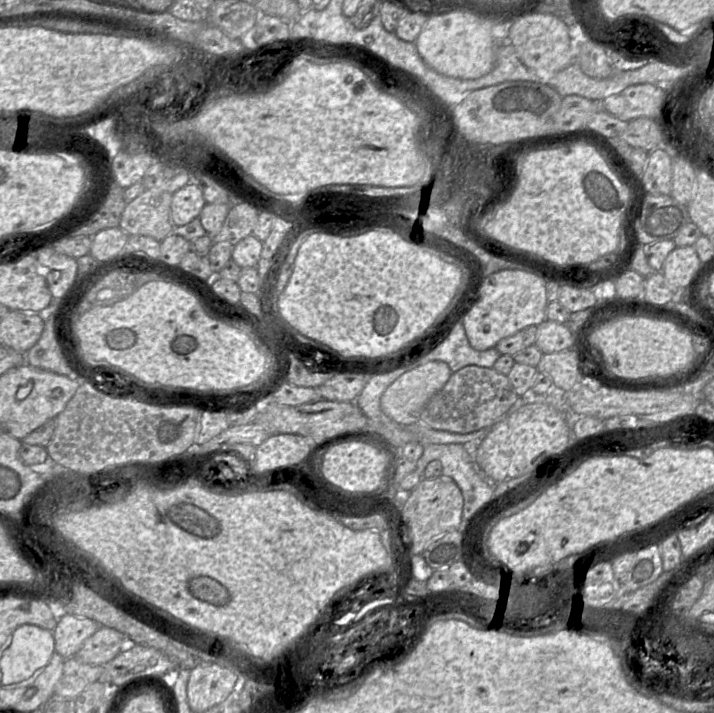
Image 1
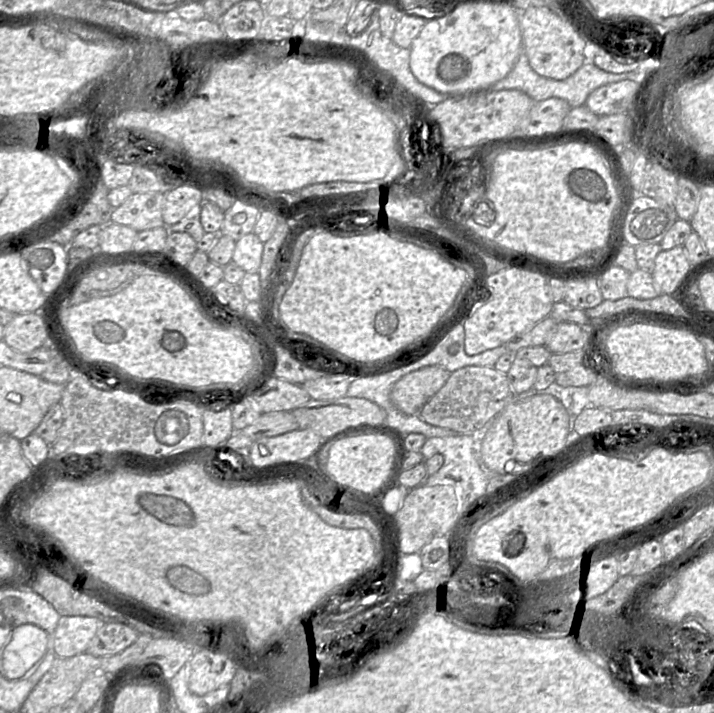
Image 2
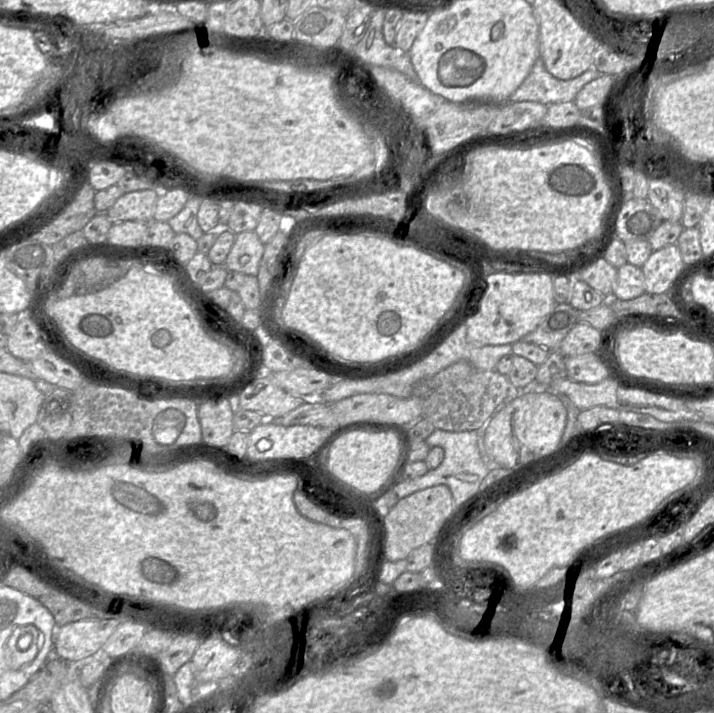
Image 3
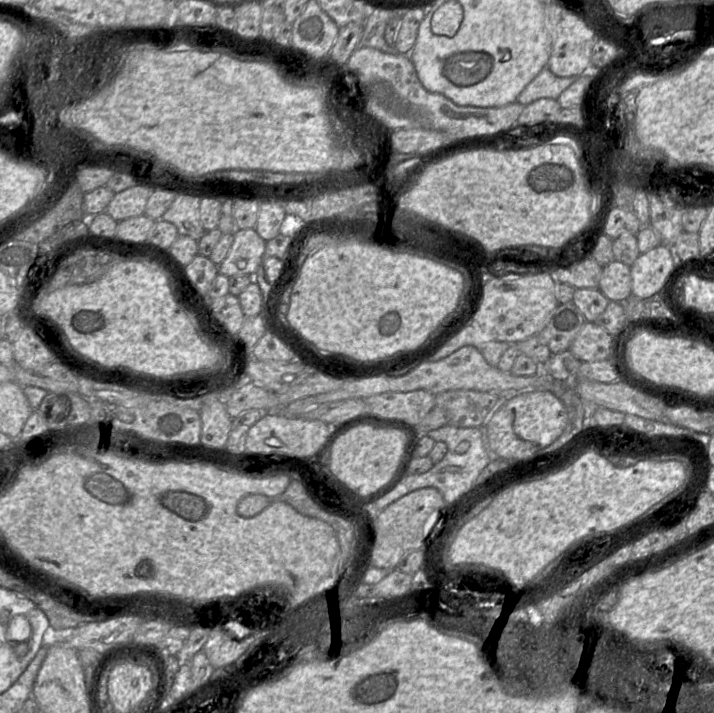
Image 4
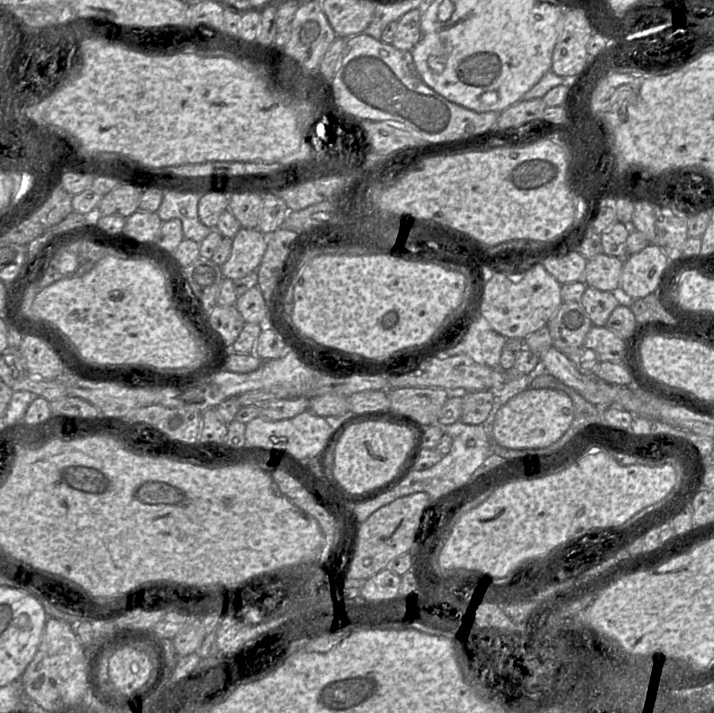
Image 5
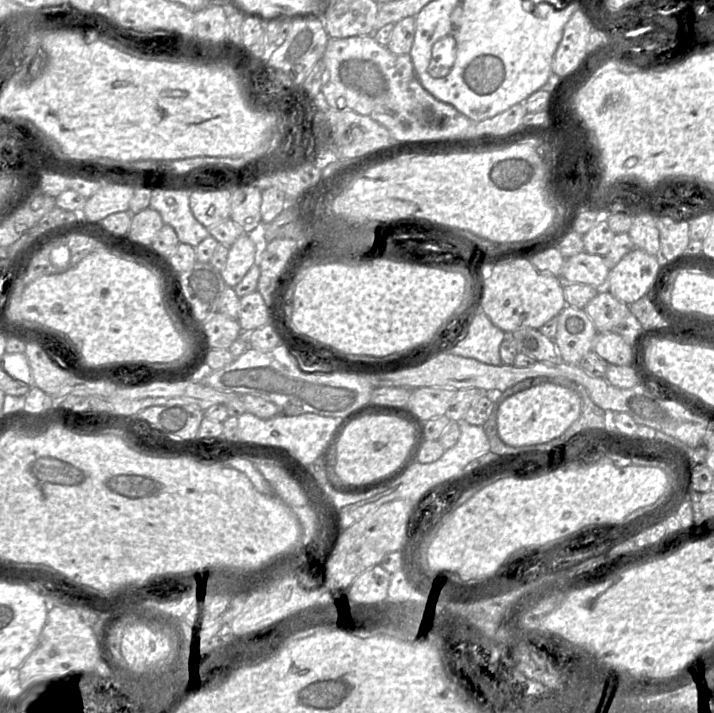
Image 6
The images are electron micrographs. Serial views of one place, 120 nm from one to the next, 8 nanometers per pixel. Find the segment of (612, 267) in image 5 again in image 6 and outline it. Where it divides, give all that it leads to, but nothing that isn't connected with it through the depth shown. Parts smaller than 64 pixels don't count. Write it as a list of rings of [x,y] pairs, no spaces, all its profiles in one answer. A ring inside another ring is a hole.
[[[584,251],[565,260],[560,278],[568,283],[582,283],[597,289],[606,289],[609,271],[603,256]]]

